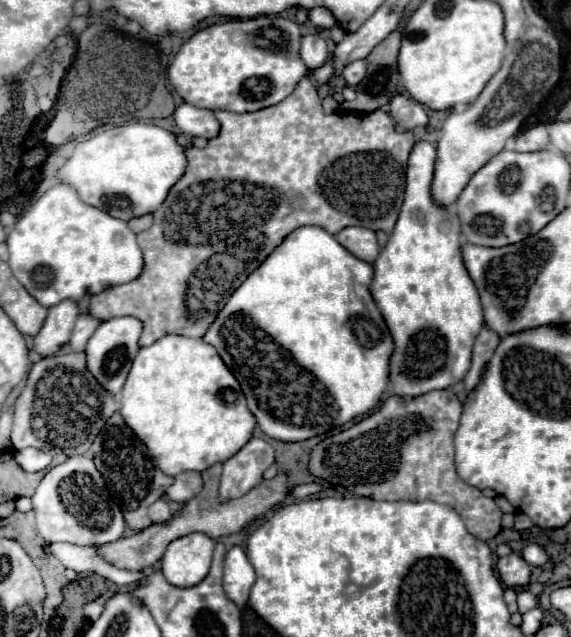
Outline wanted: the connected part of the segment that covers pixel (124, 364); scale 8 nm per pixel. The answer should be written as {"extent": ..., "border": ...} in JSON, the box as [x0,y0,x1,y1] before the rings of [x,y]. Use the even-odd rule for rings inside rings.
{"extent":[85,316,143,394],"border":[[[123,316],[123,318],[105,320],[95,330],[95,334],[89,338],[87,350],[85,350],[85,354],[87,354],[87,368],[101,382],[101,386],[105,390],[109,390],[113,394],[119,394],[121,392],[121,388],[125,384],[125,378],[129,374],[131,362],[133,362],[133,358],[139,352],[139,336],[141,336],[141,330],[143,330],[143,324],[139,322],[139,318]]]}

